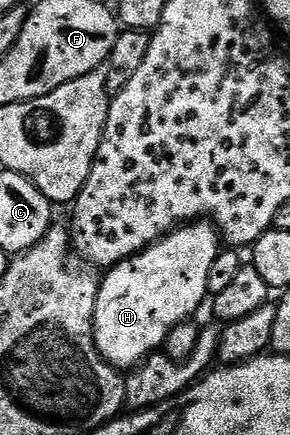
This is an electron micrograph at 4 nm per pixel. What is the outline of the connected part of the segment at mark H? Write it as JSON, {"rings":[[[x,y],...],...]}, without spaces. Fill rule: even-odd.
{"rings":[[[186,222],[173,229],[167,236],[144,248],[128,260],[120,260],[100,277],[97,301],[93,315],[93,337],[97,352],[107,363],[118,370],[134,368],[140,360],[158,351],[164,345],[167,334],[184,320],[196,317],[201,303],[206,303],[207,273],[219,251],[219,234],[209,222]]]}

